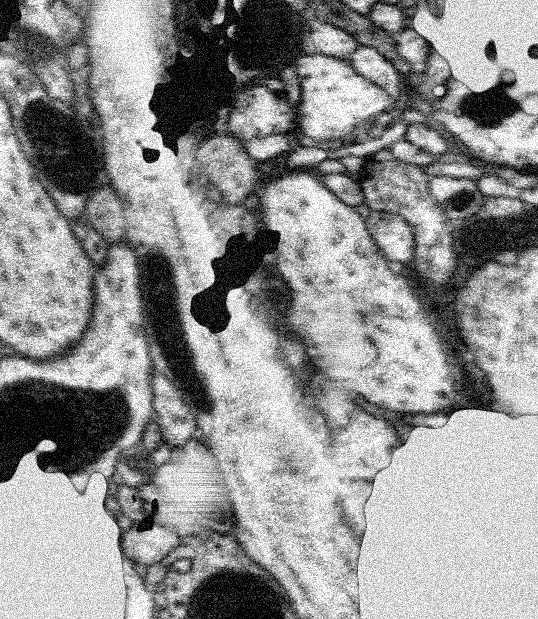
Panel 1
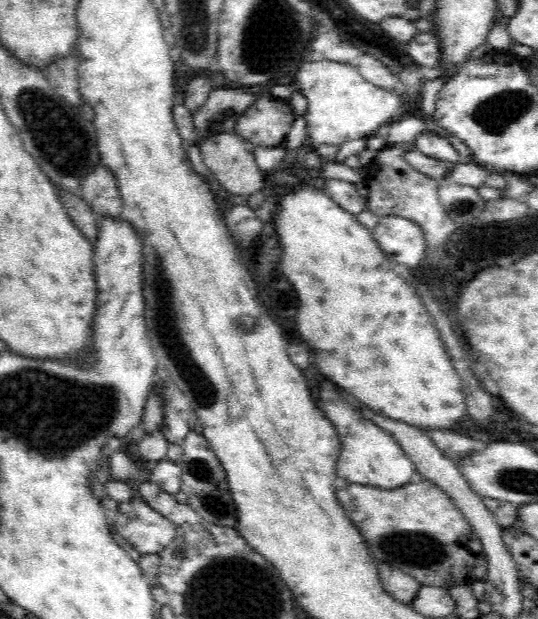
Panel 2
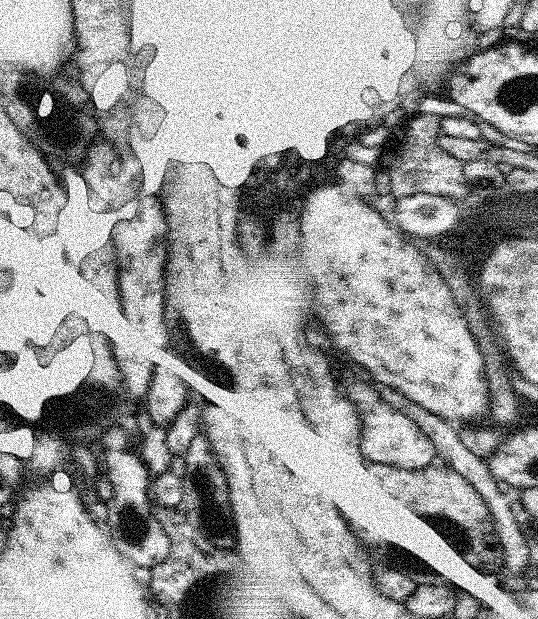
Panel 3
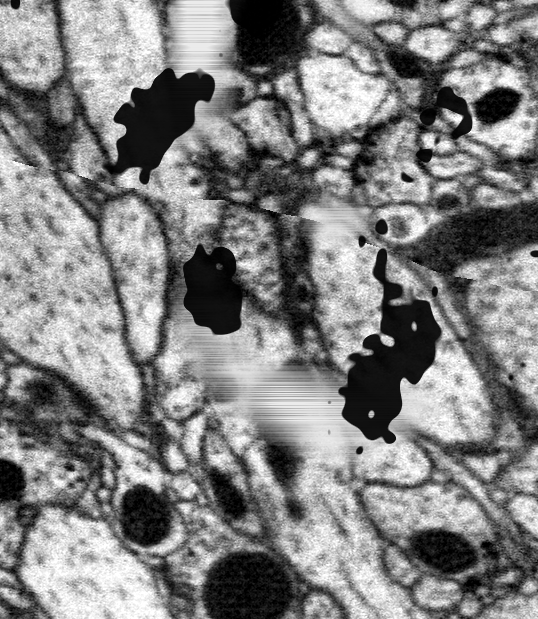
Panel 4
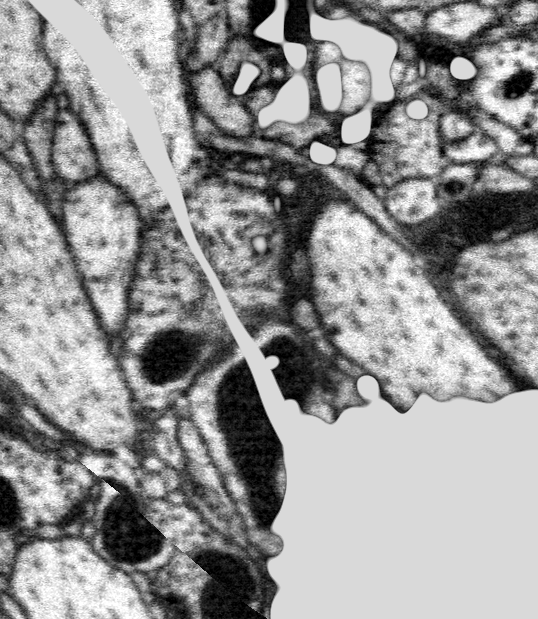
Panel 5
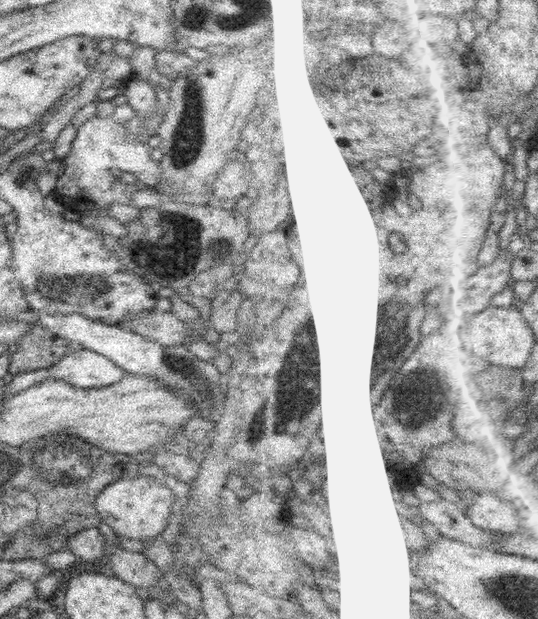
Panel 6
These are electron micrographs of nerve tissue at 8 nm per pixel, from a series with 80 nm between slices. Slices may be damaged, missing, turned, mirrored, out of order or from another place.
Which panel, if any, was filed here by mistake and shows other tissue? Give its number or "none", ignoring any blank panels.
6

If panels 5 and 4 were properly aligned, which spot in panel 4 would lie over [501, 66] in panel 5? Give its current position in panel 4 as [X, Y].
[479, 87]

